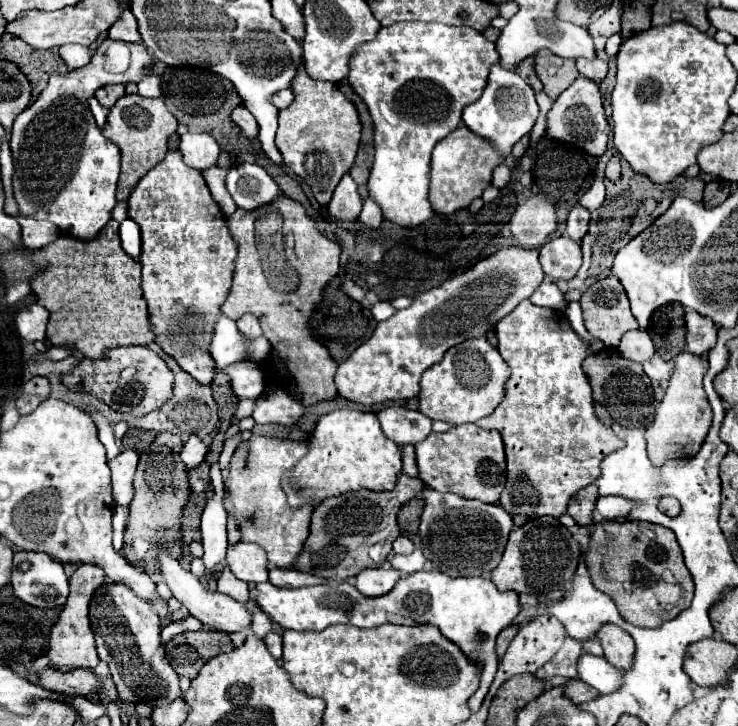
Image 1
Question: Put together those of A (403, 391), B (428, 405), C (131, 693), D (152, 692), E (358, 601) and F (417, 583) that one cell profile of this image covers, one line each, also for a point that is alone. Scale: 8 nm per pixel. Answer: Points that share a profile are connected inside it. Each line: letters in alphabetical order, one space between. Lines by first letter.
A
B
C D
E F

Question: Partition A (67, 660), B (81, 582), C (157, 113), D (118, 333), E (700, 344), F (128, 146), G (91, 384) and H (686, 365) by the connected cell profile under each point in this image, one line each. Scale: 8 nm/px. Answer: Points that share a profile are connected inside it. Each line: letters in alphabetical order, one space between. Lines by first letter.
A B
C F
D
E
G
H

